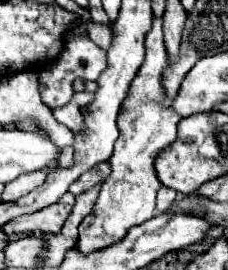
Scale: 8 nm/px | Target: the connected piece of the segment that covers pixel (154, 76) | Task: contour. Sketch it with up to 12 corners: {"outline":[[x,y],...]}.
{"outline":[[153,16],[117,118],[111,178],[79,224],[85,254],[155,216],[153,162],[177,140]]}

